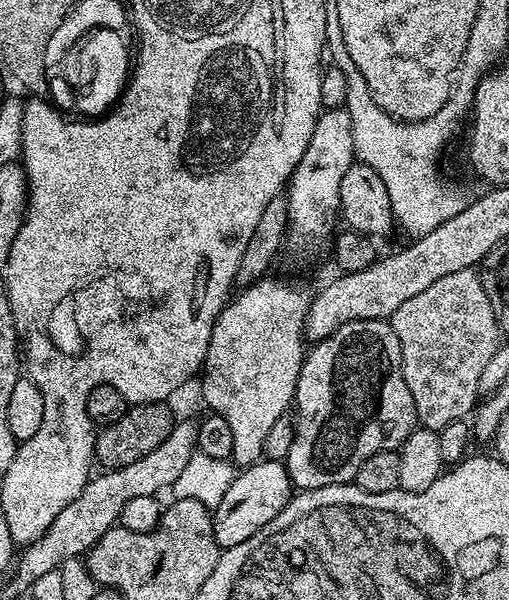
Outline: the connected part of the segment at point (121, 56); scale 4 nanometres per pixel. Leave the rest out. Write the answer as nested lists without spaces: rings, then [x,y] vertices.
[[[99,29],[85,36],[78,45],[75,52],[75,106],[82,117],[102,117],[122,97],[131,71],[131,55],[123,37],[121,32]]]

